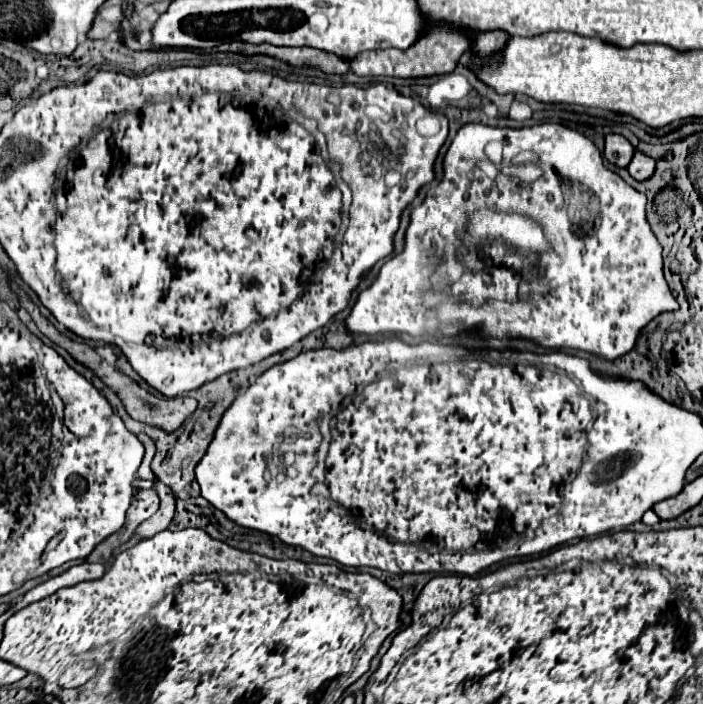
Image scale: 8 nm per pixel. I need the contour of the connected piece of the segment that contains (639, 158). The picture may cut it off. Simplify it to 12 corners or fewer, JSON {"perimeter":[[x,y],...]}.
{"perimeter":[[636,151],[626,169],[636,181],[654,173],[652,157]]}

